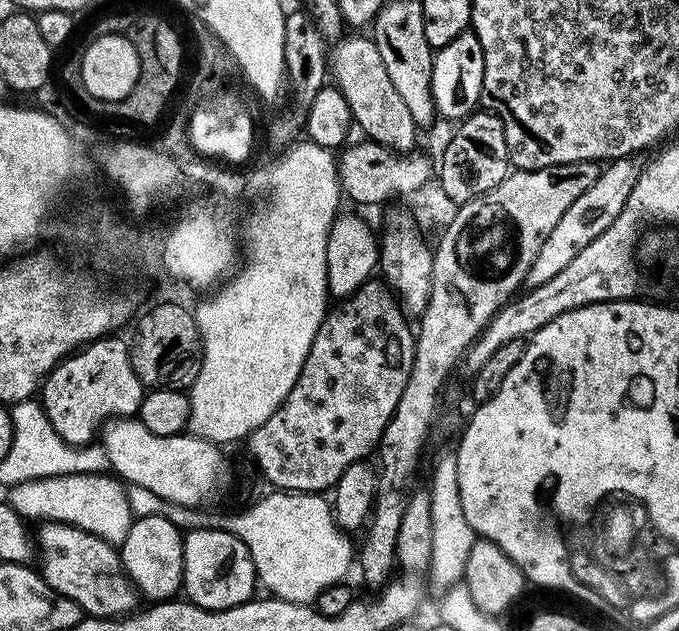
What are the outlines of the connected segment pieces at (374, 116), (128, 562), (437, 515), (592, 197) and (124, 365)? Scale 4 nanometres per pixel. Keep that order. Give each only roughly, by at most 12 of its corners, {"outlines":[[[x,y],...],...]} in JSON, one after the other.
{"outlines":[[[348,34],[334,86],[367,139],[411,153],[418,125],[375,39]],[[164,516],[132,521],[118,546],[148,602],[184,587],[185,533]],[[455,455],[440,456],[430,485],[430,577],[463,581],[478,539],[458,494]],[[639,159],[601,167],[562,214],[523,278],[550,282],[610,230],[638,182]],[[113,334],[57,363],[41,406],[70,445],[135,417],[146,389]]]}

